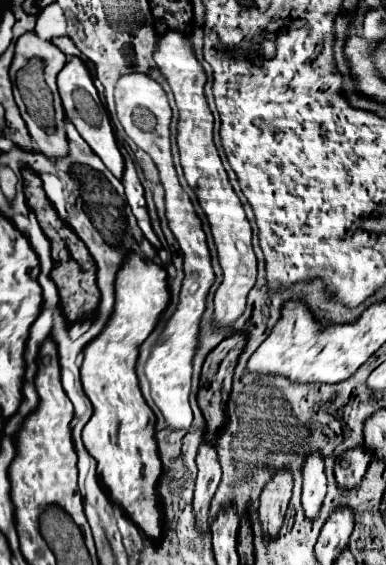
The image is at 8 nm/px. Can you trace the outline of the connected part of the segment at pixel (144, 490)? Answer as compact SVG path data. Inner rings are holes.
M133 254L133 258L129 258L129 266L117 274L117 302L113 318L101 336L87 344L81 366L83 390L93 404L93 416L83 428L83 444L97 460L97 476L109 500L117 504L153 542L157 542L163 532L163 512L159 508L157 494L161 460L155 442L155 414L141 396L135 362L139 346L153 332L167 306L167 272L155 262L141 262L141 258Z

